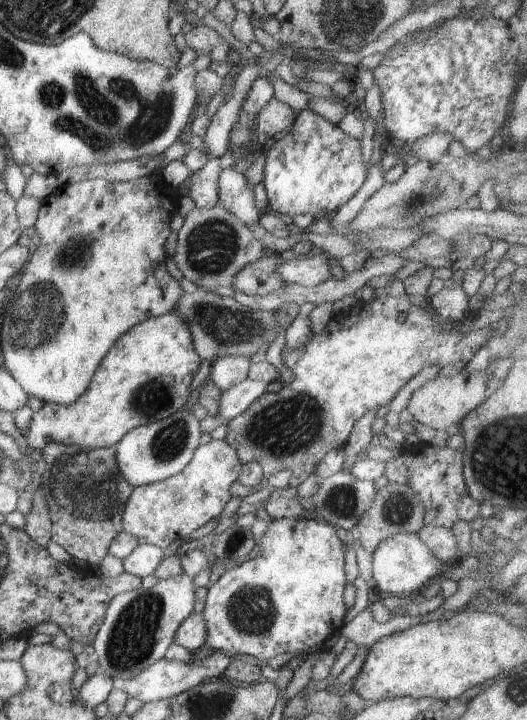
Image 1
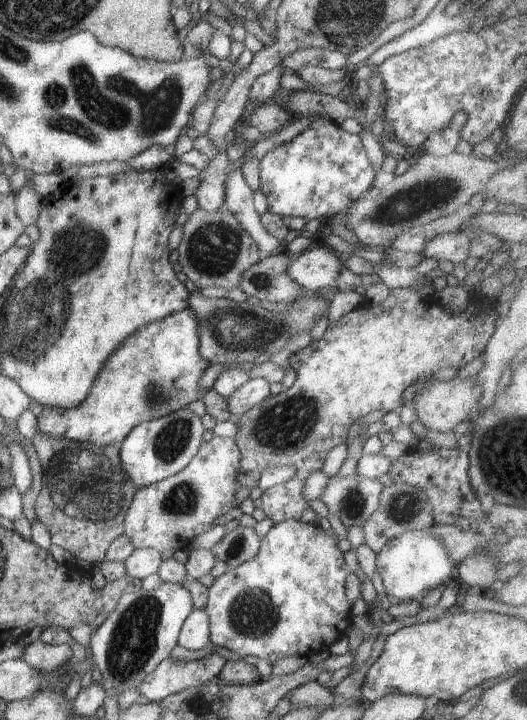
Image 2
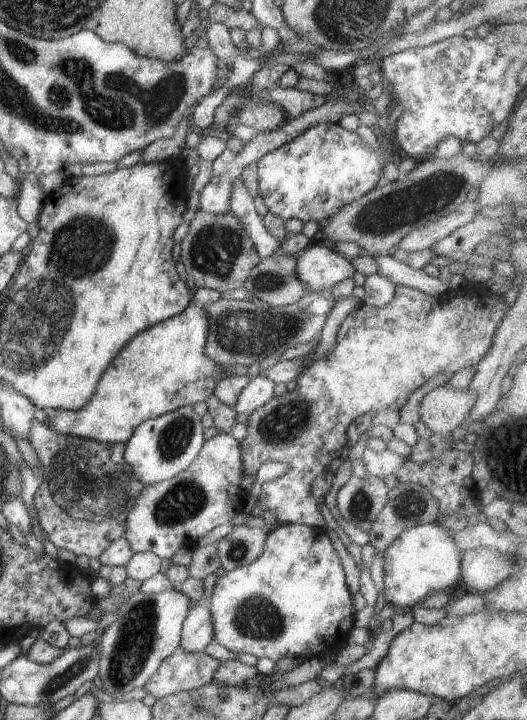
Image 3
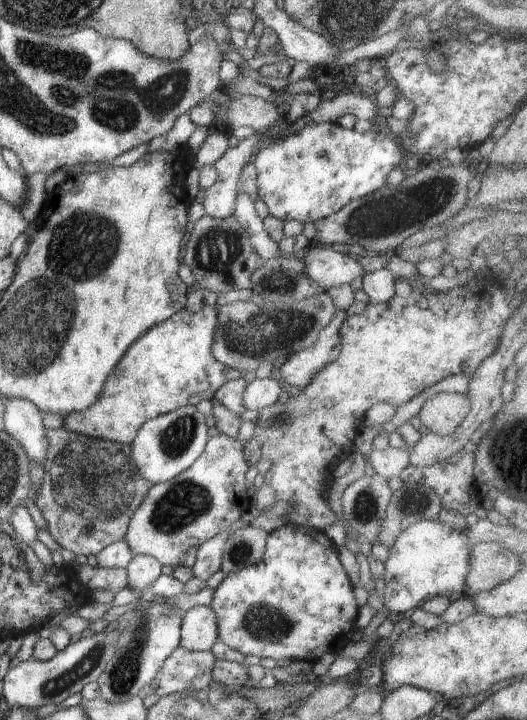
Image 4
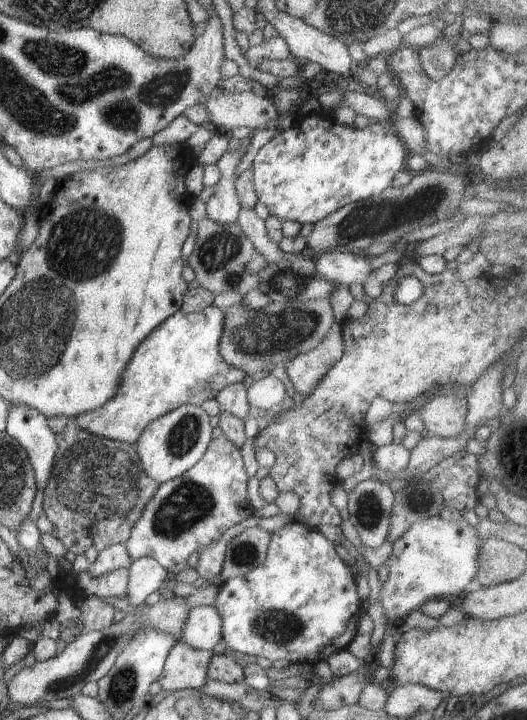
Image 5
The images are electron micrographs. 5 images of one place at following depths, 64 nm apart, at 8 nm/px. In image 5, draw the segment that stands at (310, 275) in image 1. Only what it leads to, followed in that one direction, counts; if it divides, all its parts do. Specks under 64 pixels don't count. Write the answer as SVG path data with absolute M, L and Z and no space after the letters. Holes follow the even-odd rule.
M334 249L310 257L314 260L314 274L336 287L348 287L353 283L363 285L374 270L365 253L344 253Z

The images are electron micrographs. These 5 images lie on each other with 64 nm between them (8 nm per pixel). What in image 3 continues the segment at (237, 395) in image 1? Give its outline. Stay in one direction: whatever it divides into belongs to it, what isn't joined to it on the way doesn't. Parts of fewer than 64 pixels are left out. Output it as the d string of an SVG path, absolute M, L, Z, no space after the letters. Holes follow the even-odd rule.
M252 377L250 383L240 392L234 410L237 414L252 414L254 410L261 408L276 396L274 392L276 385L268 378Z

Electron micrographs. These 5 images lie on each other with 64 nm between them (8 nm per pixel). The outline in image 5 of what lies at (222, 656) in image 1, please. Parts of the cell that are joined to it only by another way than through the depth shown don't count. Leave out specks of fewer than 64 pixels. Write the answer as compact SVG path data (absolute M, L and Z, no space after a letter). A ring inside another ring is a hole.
M181 641L174 644L158 680L163 693L170 694L176 690L193 690L204 686L212 656L212 651L197 650Z

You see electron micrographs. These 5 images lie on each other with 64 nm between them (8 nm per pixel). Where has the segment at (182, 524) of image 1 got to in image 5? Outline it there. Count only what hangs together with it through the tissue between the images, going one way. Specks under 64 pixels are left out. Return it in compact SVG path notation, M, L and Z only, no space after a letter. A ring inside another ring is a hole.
M223 435L214 438L198 464L158 486L125 543L128 556L132 561L154 558L166 571L176 575L189 568L187 563L194 552L200 553L216 544L224 532L254 513L248 500L248 479L241 448Z

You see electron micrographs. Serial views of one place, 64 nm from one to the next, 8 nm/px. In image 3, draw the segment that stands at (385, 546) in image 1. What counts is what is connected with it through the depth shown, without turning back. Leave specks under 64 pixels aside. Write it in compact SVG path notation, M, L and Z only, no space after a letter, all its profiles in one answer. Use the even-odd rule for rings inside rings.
M438 523L416 524L404 530L383 553L384 596L398 610L412 611L428 595L455 592L462 588L462 554L448 530Z

